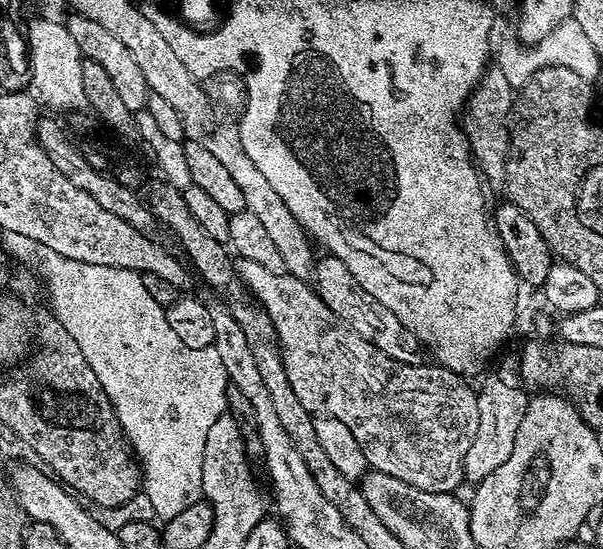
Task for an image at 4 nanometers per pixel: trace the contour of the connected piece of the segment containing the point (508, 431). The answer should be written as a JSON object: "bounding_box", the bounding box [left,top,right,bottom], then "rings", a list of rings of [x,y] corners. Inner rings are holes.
{"bounding_box":[463,376,529,481],"rings":[[[491,376],[484,382],[483,389],[478,389],[479,421],[477,430],[473,432],[473,446],[469,446],[469,454],[465,454],[463,467],[463,475],[468,481],[484,480],[513,452],[513,442],[517,438],[521,418],[525,418],[529,396],[522,387],[515,388],[516,381],[512,380],[506,380],[503,376]]]}

